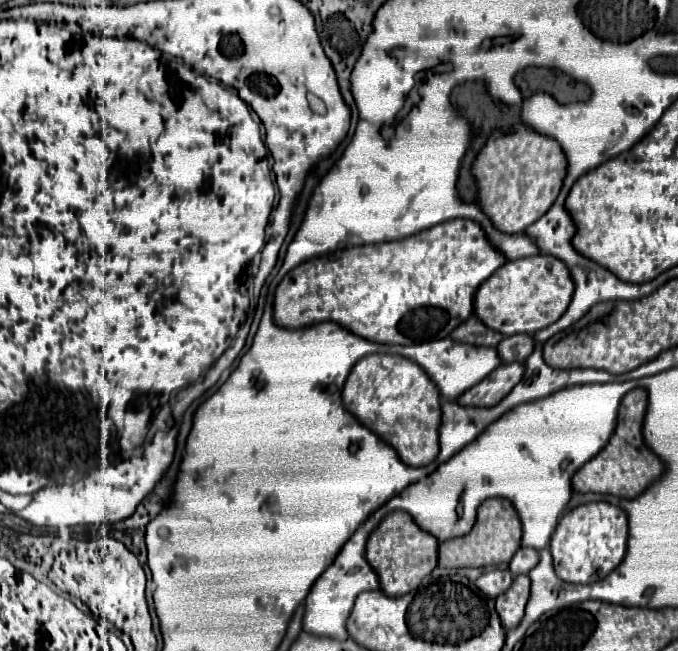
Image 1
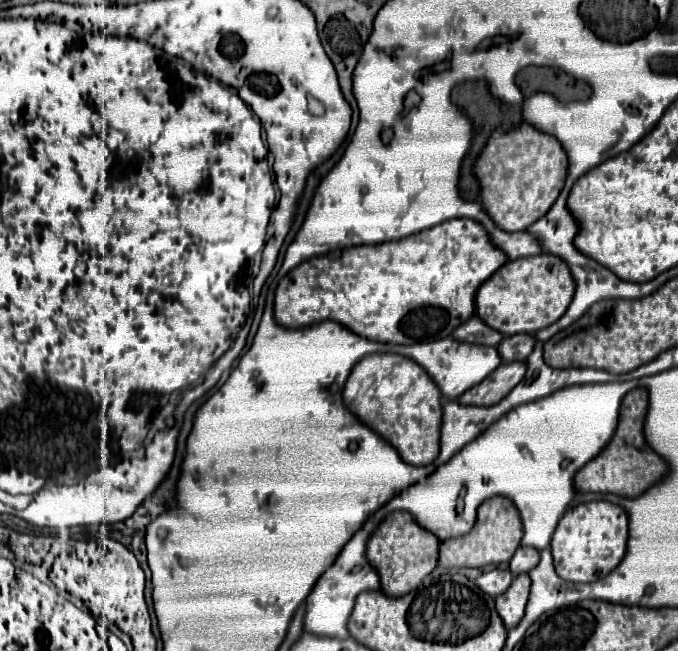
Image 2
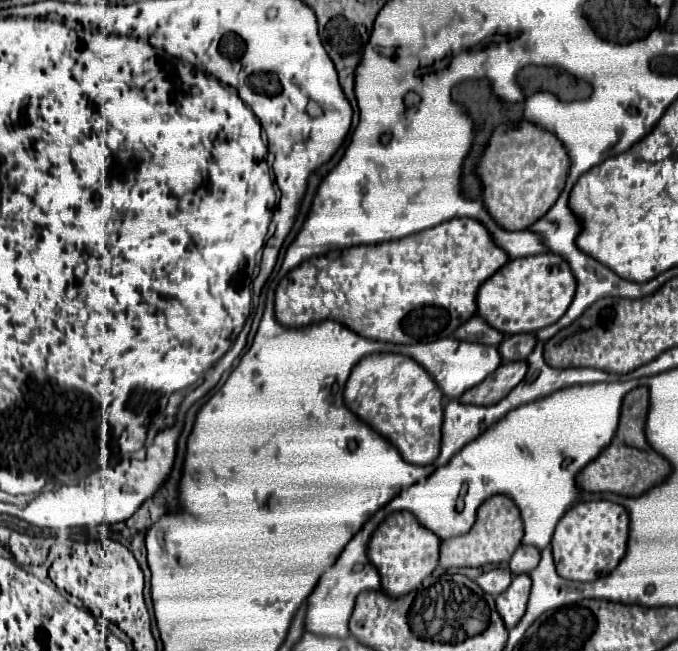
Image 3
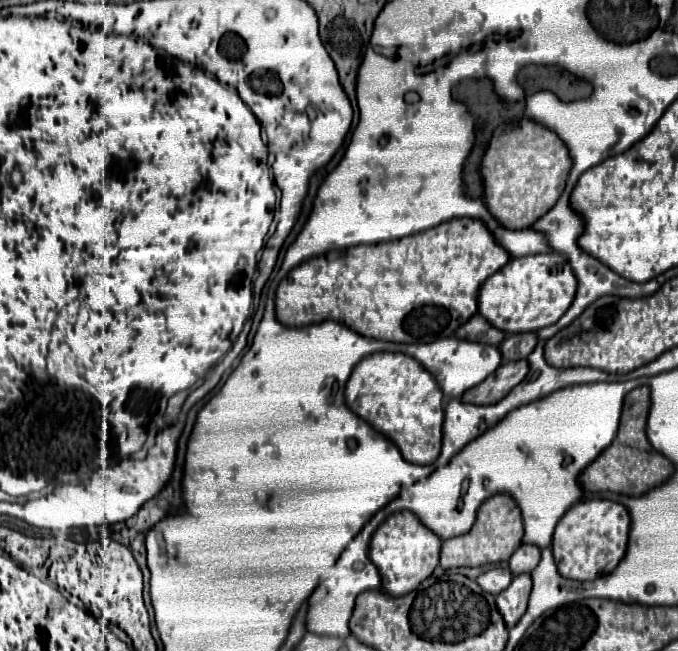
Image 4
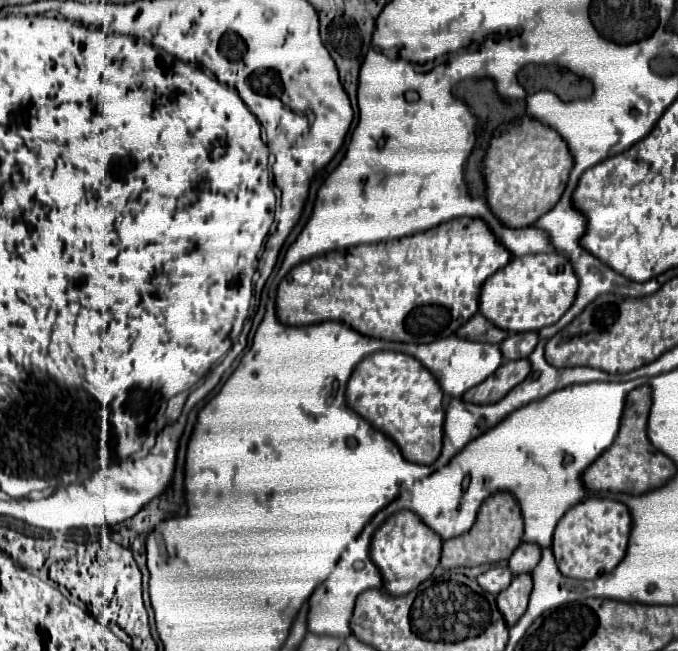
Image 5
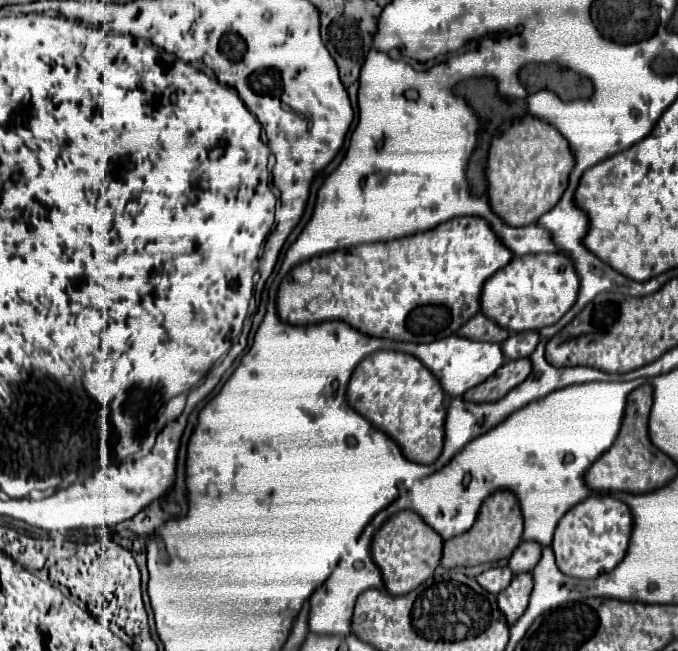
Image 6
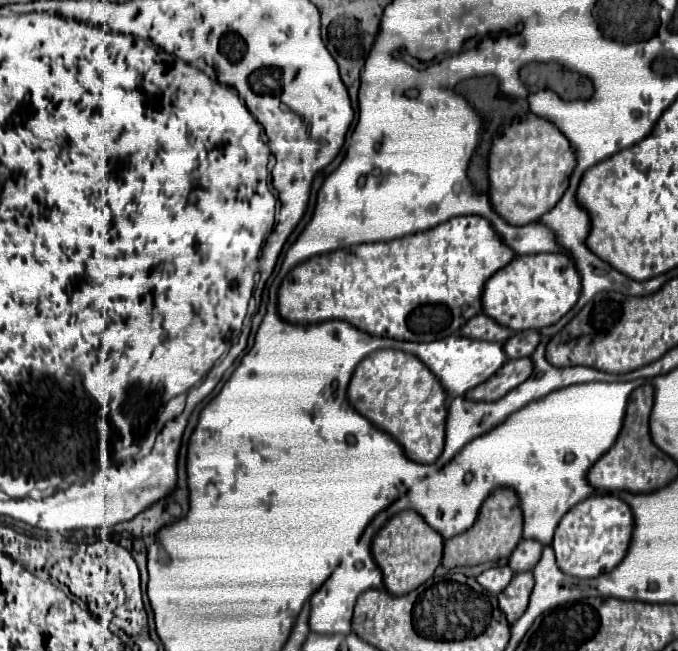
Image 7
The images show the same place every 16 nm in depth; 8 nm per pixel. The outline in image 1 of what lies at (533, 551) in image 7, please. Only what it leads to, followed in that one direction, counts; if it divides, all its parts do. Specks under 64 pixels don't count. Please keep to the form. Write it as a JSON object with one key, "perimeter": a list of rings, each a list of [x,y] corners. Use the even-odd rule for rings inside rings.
{"perimeter":[[[520,548],[520,550],[514,554],[512,562],[510,562],[510,572],[512,572],[512,576],[528,574],[528,572],[538,564],[538,560],[540,560],[540,556],[538,556],[538,552],[536,552],[534,548]]]}

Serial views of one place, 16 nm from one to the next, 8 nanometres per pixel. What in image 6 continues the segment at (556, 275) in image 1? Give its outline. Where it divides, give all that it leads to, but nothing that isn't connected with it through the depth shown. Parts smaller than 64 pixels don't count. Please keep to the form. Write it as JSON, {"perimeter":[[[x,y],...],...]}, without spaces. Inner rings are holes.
{"perimeter":[[[558,252],[516,256],[486,280],[480,296],[480,312],[510,332],[540,330],[556,324],[572,308],[578,288],[580,280],[566,256]]]}

